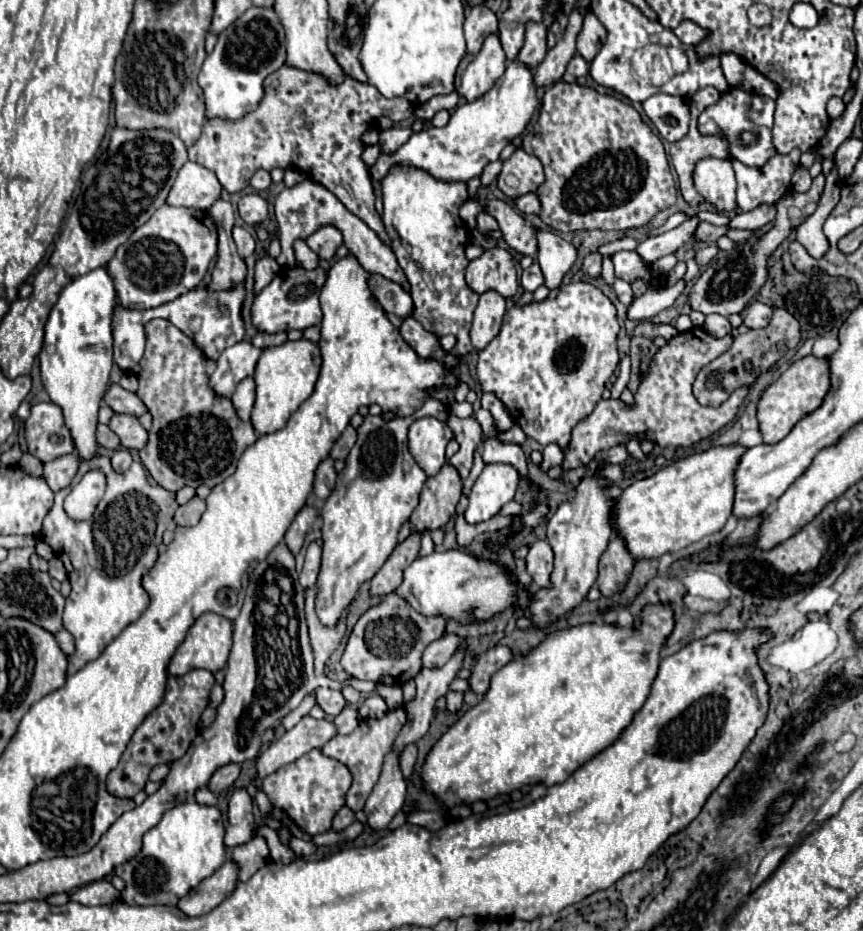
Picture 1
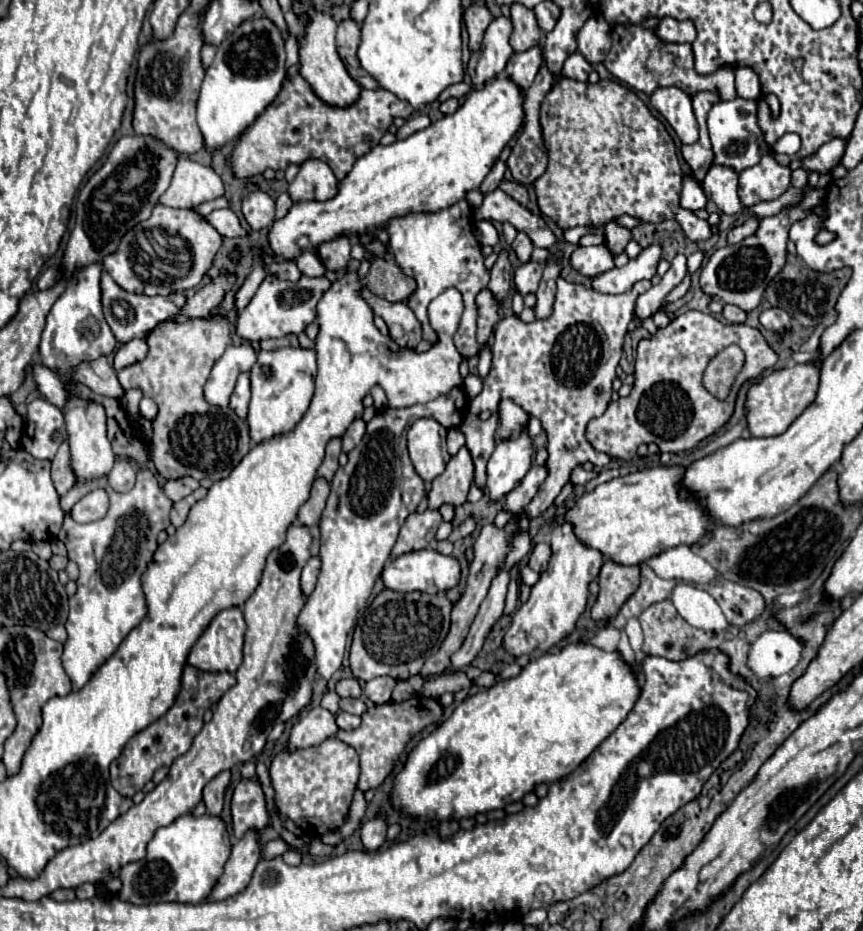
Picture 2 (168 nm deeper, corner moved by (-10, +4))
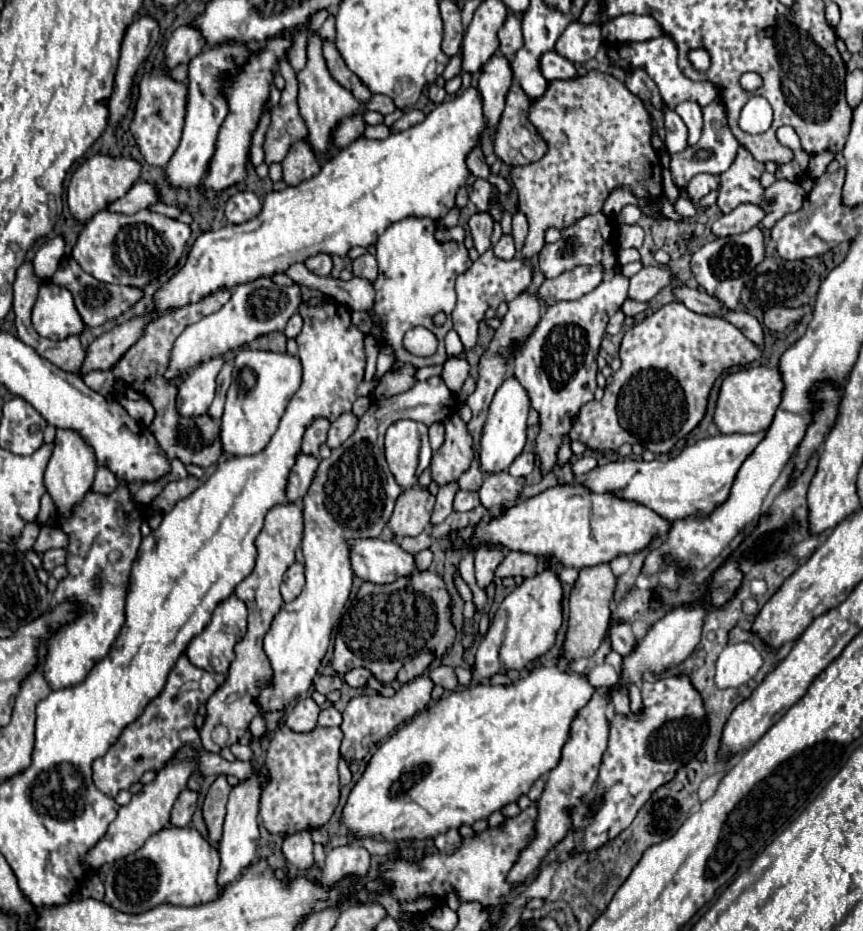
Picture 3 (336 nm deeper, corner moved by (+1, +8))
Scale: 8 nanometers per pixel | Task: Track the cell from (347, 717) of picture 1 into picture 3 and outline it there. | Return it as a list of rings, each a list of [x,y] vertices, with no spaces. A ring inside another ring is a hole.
[[[327,708],[321,710],[319,714],[319,726],[339,726],[341,724],[341,712],[337,708]]]

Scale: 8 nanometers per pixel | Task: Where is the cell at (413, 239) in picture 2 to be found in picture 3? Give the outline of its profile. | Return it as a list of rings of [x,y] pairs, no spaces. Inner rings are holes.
[[[403,218],[393,222],[377,240],[377,262],[379,262],[379,278],[375,280],[375,306],[373,306],[373,320],[383,322],[383,338],[391,344],[397,352],[395,366],[403,362],[411,362],[413,366],[431,366],[441,364],[447,360],[445,354],[445,334],[453,328],[451,312],[455,308],[455,278],[469,270],[471,258],[467,248],[461,242],[441,242],[437,240],[435,232],[445,230],[433,218]],[[443,310],[447,314],[445,326],[437,328],[431,322],[435,312]],[[425,326],[437,336],[437,352],[431,356],[413,356],[403,346],[403,336],[409,328]]]

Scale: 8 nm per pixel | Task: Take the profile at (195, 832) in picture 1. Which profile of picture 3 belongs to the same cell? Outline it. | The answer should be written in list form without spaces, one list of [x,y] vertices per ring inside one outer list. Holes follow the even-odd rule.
[[[167,826],[153,834],[141,850],[135,854],[121,858],[113,862],[113,866],[105,874],[105,902],[117,910],[129,912],[129,914],[139,914],[145,912],[157,904],[169,902],[177,906],[197,906],[203,902],[211,902],[219,896],[217,888],[217,870],[219,870],[219,852],[201,836],[201,832],[193,826],[177,828],[177,826]]]

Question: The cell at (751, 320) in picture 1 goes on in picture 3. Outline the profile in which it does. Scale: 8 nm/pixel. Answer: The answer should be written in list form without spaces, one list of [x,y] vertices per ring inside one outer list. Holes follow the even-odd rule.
[[[803,306],[803,308],[769,308],[763,316],[763,324],[769,328],[769,330],[775,330],[775,332],[781,332],[785,330],[789,324],[793,322],[799,322],[799,318],[809,312],[811,308],[809,306]]]

